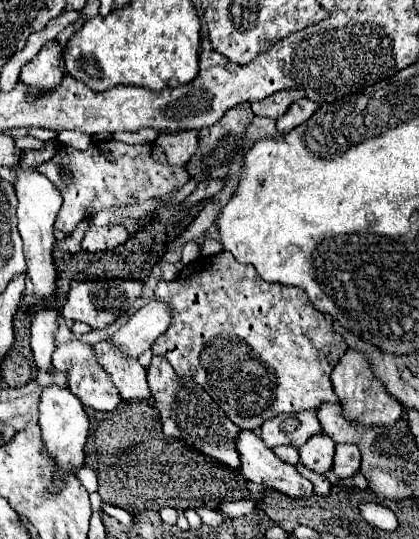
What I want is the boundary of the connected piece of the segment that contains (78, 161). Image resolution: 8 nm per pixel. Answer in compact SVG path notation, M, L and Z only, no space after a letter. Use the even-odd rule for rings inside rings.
M98 141L92 143L92 147L88 147L86 151L78 151L68 145L58 145L56 155L50 161L42 163L38 171L46 175L64 197L56 221L56 229L64 235L70 235L80 221L92 219L104 207L142 203L152 197L160 199L162 195L178 191L188 181L186 169L168 165L162 149L152 143L124 145L120 141ZM62 167L70 171L72 183L62 181Z

